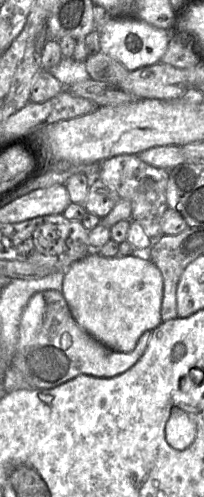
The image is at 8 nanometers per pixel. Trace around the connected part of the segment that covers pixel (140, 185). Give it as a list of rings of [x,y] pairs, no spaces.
[[[122,154],[106,159],[100,164],[98,177],[108,188],[114,191],[120,199],[131,204],[131,220],[138,222],[145,234],[156,240],[162,236],[161,218],[168,209],[166,189],[168,171],[148,165],[137,155]]]

